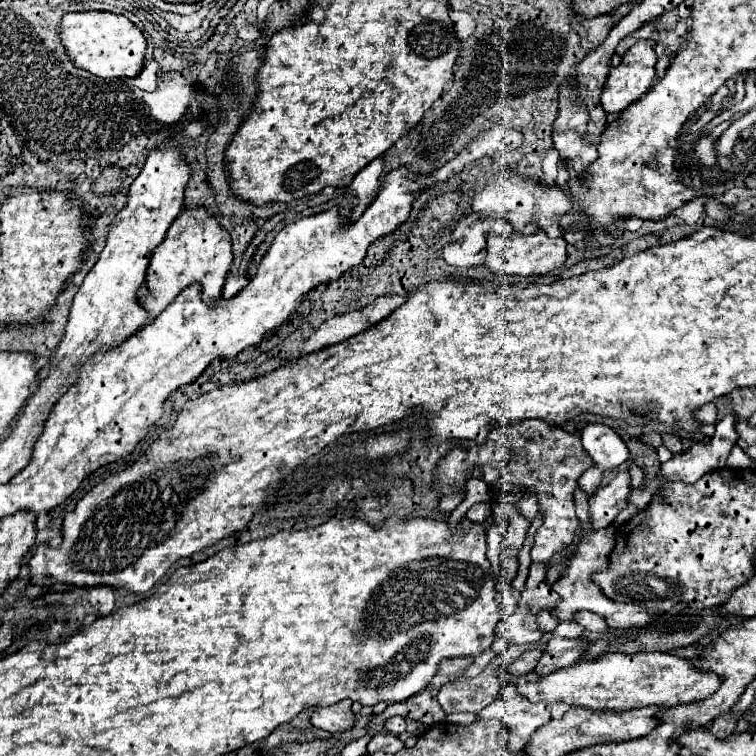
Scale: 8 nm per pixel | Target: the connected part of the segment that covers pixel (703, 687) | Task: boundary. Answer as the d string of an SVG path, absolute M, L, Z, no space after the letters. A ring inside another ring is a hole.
M607 653L597 661L581 661L565 669L557 669L545 677L527 673L521 677L511 677L501 669L501 681L513 681L521 695L531 701L565 701L569 705L587 709L635 709L647 705L675 707L681 703L693 703L709 697L721 685L721 677L713 671L695 667L689 659L671 653Z

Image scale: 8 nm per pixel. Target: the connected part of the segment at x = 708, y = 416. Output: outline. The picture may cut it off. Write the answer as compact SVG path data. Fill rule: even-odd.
M707 403L705 407L699 407L699 409L693 413L693 417L695 417L699 423L715 423L715 419L717 419L717 409L715 409L713 403Z

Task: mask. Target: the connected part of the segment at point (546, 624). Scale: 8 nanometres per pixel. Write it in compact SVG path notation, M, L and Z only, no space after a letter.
M541 609L541 611L537 613L537 625L539 625L539 629L541 629L543 633L553 633L555 627L559 625L559 619L557 619L551 611Z

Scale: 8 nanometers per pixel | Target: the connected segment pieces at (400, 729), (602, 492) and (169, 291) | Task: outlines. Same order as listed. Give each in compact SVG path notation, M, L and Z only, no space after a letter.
M389 717L387 721L385 721L385 729L387 731L391 731L393 735L397 735L397 733L405 733L405 719L403 717Z
M627 471L619 473L609 485L599 487L589 497L589 513L591 513L589 525L593 531L607 527L615 519L619 509L625 507L629 495L629 483L631 483L629 473Z
M197 207L197 211L181 211L181 215L169 227L161 245L157 245L151 265L147 269L145 287L141 287L139 301L149 311L149 321L157 317L175 297L191 283L201 283L201 293L207 303L221 297L229 267L233 263L231 235L223 229L215 215Z

